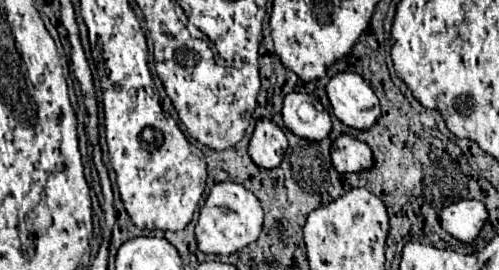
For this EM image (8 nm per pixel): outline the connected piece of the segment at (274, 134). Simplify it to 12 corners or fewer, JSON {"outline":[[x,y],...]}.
{"outline":[[268,118],[260,120],[248,154],[260,168],[282,162],[288,140]]}

